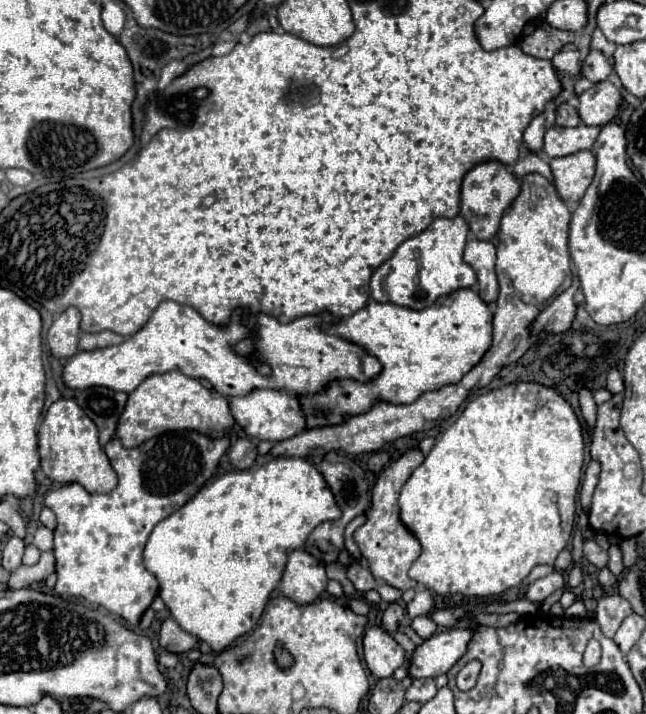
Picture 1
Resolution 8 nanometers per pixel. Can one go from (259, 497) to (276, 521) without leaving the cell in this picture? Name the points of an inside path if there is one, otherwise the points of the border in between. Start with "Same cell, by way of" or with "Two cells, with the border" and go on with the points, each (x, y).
Same cell, by way of (265, 513)

